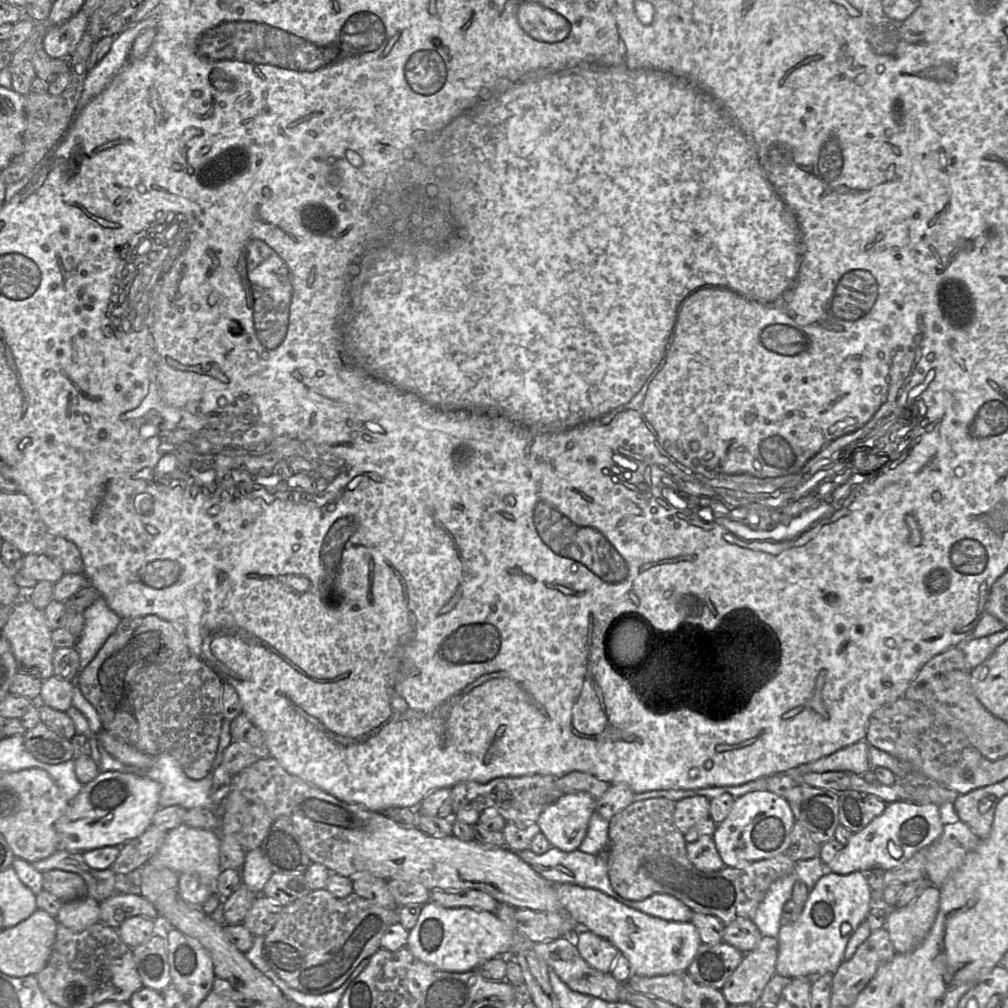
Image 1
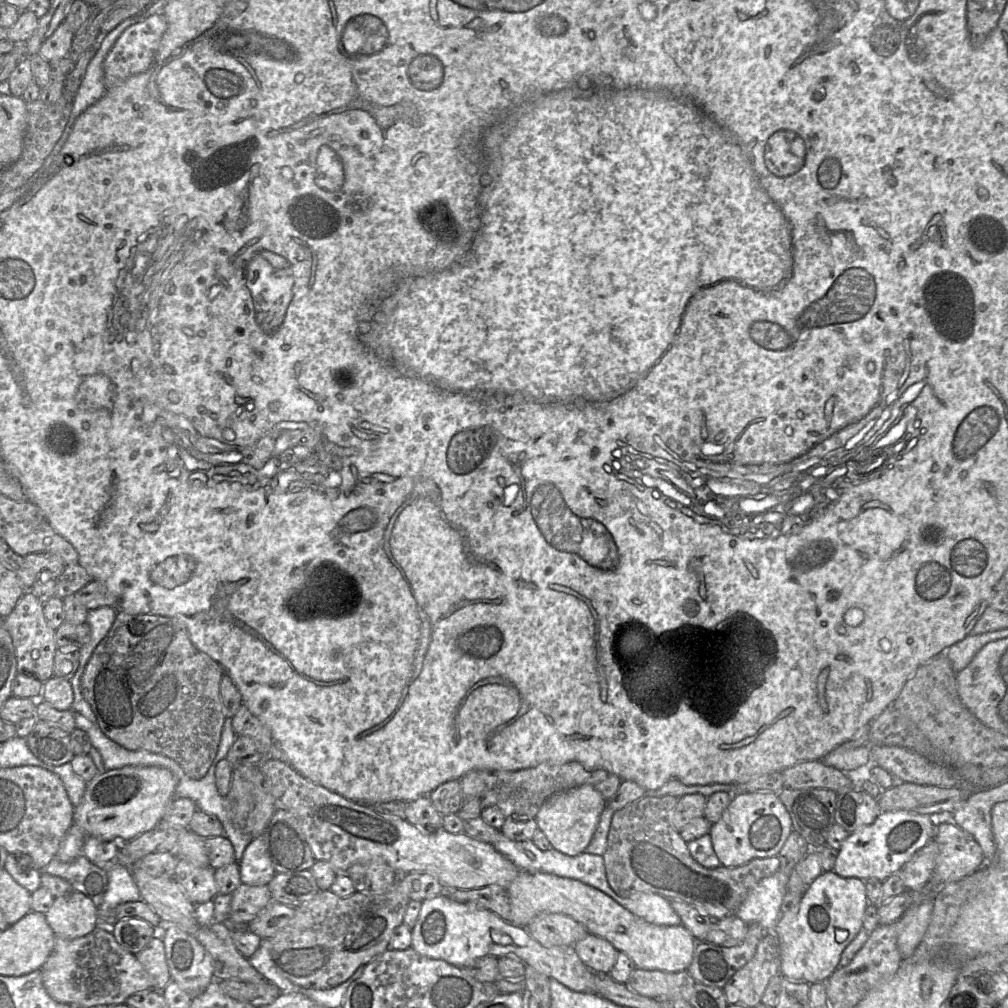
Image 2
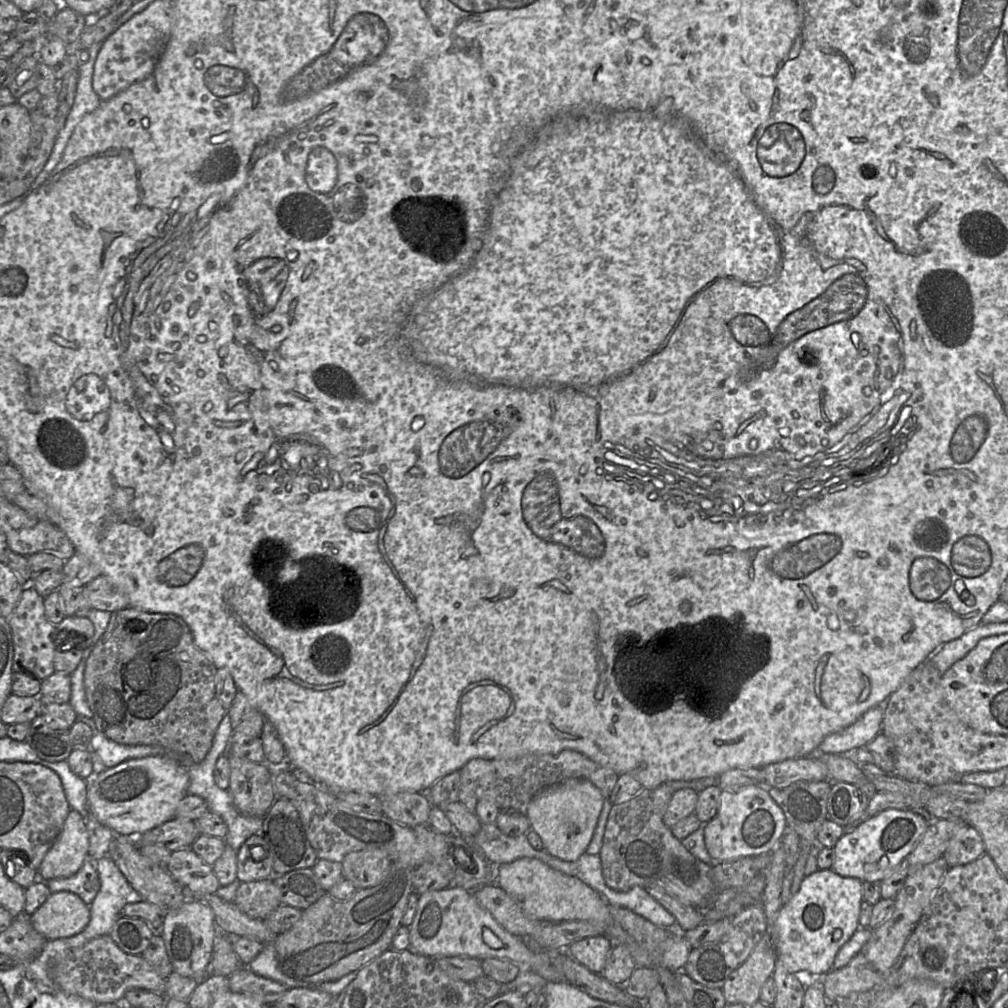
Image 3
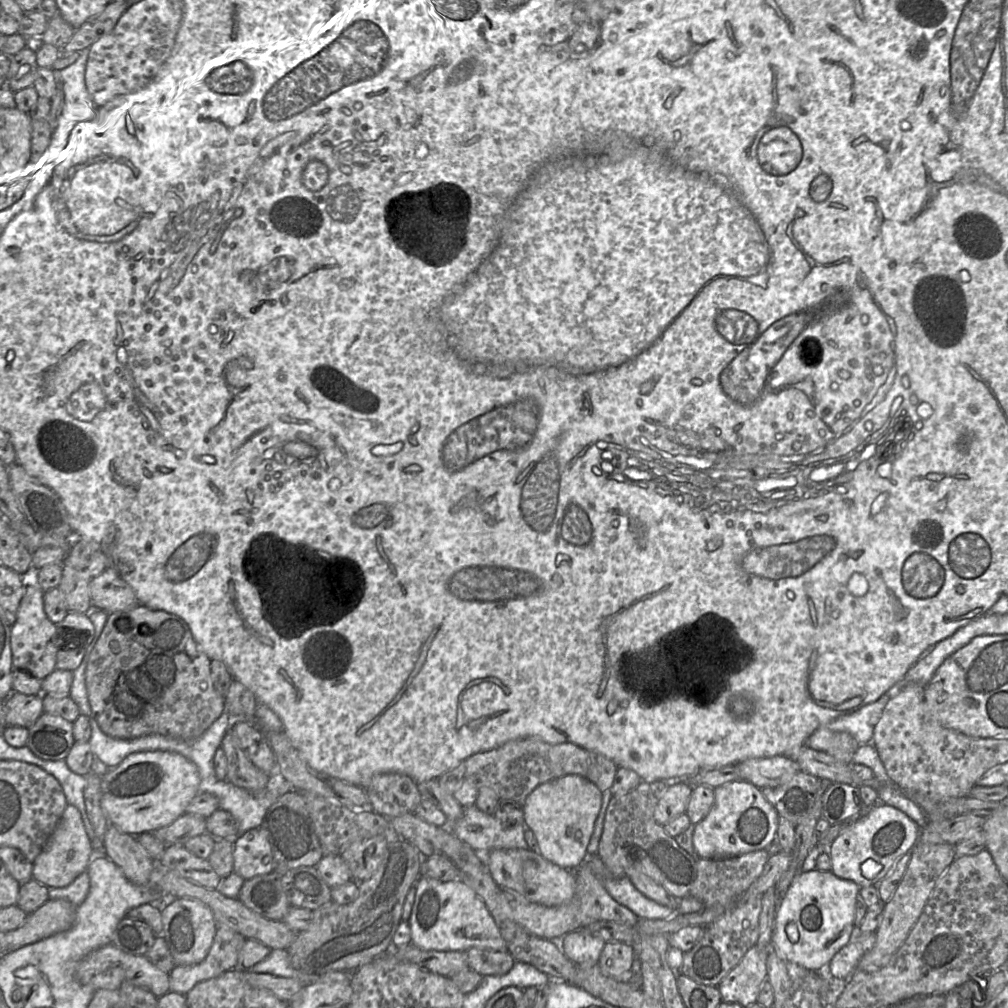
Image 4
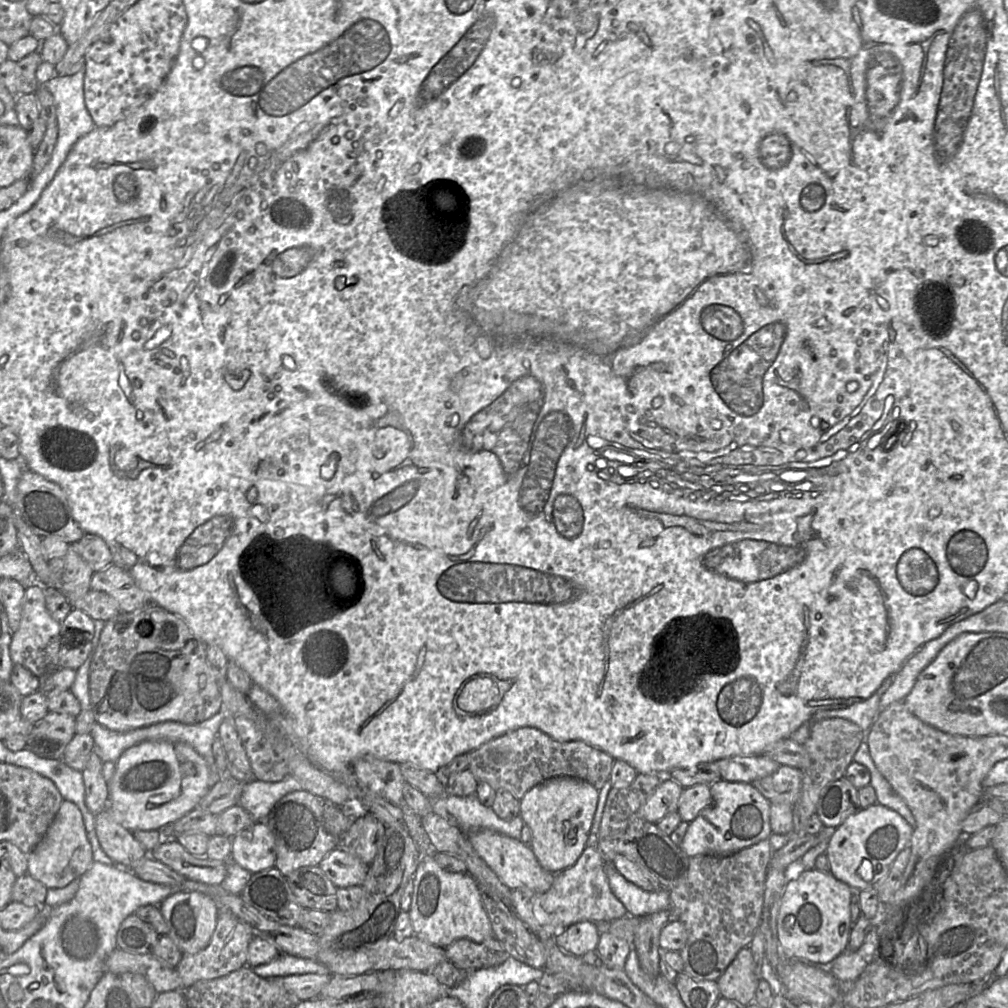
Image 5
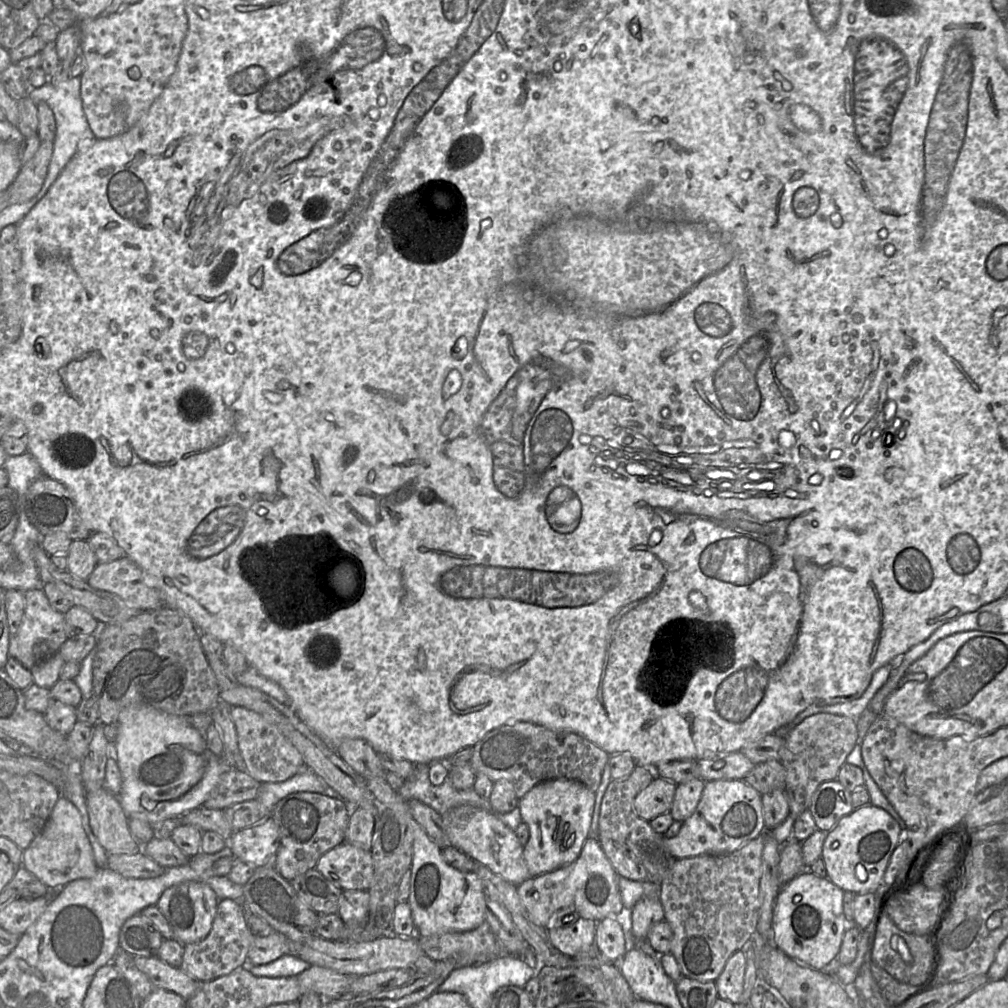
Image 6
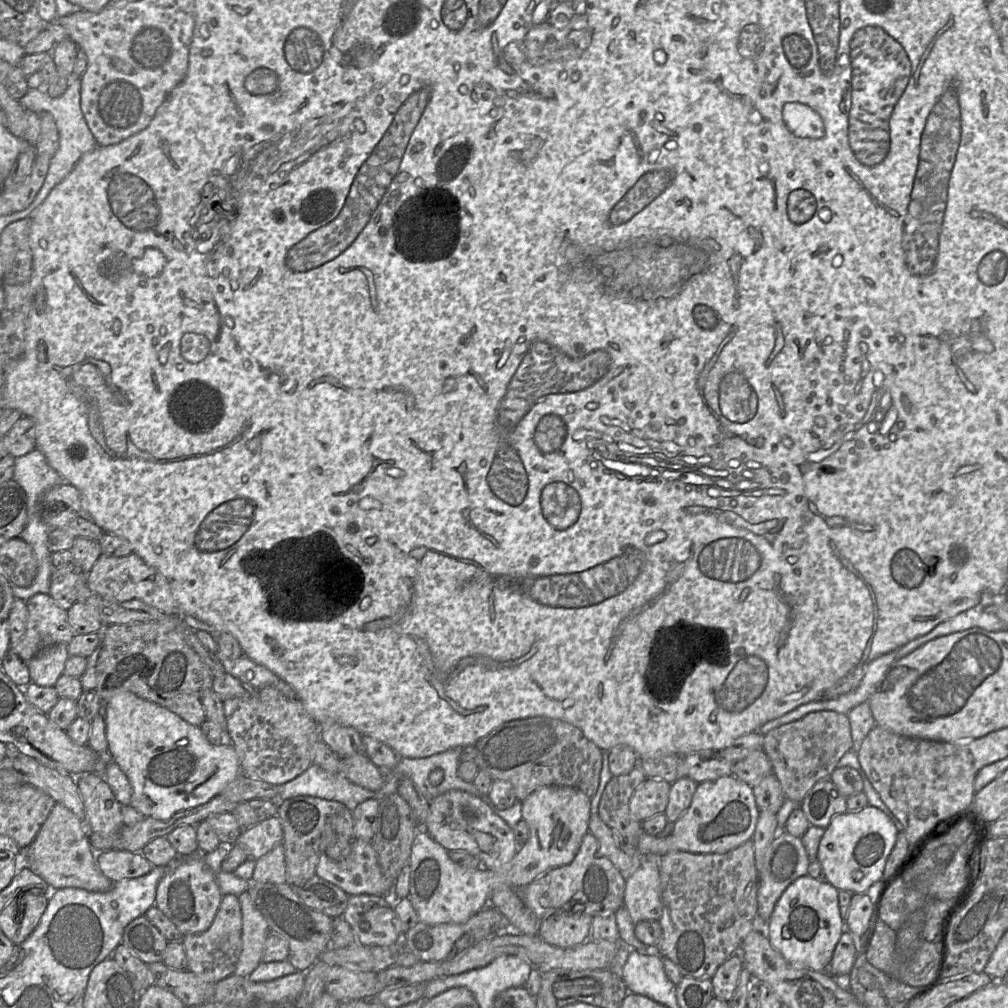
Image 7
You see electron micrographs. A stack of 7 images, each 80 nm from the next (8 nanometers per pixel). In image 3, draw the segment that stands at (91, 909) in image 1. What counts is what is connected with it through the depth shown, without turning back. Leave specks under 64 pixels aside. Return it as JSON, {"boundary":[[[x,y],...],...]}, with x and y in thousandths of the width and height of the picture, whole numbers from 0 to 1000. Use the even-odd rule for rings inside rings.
{"boundary":[[[59,884],[50,886],[29,911],[47,933],[65,931],[84,922],[89,914],[89,899],[71,885]]]}

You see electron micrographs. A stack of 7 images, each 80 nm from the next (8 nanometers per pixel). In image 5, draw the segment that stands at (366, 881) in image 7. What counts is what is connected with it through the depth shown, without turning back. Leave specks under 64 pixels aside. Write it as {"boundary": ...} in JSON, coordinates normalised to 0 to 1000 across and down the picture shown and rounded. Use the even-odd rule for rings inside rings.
{"boundary":[[[334,840],[319,852],[315,860],[331,879],[343,881],[359,879],[367,859],[338,840]]]}

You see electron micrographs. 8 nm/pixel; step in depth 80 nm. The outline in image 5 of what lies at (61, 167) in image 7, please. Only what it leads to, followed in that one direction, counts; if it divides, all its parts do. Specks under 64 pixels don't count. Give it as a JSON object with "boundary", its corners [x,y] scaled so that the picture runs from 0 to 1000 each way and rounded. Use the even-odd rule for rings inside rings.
{"boundary":[[[82,65],[75,73],[73,73],[71,75],[57,75],[57,74],[55,74],[52,78],[47,80],[45,83],[40,83],[40,84],[45,84],[45,86],[48,88],[48,90],[52,93],[52,95],[54,97],[55,108],[56,108],[56,120],[57,120],[57,124],[58,124],[58,135],[57,135],[57,140],[56,140],[54,149],[52,151],[50,159],[48,160],[48,162],[45,164],[45,166],[41,170],[41,174],[42,174],[44,181],[48,178],[44,188],[53,179],[55,173],[57,172],[58,168],[61,166],[61,164],[63,163],[63,161],[66,157],[68,151],[70,150],[70,148],[74,144],[74,142],[80,136],[84,135],[89,130],[91,130],[94,126],[91,116],[88,113],[88,111],[85,107],[85,104],[84,104],[83,87],[82,87],[83,74],[84,74],[84,66]]]}

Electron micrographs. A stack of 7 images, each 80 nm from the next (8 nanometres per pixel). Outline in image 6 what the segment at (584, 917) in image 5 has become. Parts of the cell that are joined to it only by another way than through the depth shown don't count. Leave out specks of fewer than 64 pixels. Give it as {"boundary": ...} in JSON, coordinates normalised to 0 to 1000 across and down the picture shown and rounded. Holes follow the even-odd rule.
{"boundary":[[[584,829],[574,850],[568,856],[528,870],[513,879],[513,884],[526,913],[545,923],[574,912],[587,912],[594,915],[602,910],[618,910],[621,902],[617,895],[613,874],[614,868],[593,832]]]}

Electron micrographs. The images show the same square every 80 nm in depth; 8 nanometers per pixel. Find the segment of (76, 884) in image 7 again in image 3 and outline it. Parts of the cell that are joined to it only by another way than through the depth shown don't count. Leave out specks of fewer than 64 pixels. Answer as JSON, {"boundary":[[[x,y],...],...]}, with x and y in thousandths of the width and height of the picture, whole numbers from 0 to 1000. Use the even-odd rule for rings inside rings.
{"boundary":[[[70,803],[63,821],[37,862],[39,872],[67,871],[81,860],[87,848],[88,828],[81,809]]]}

